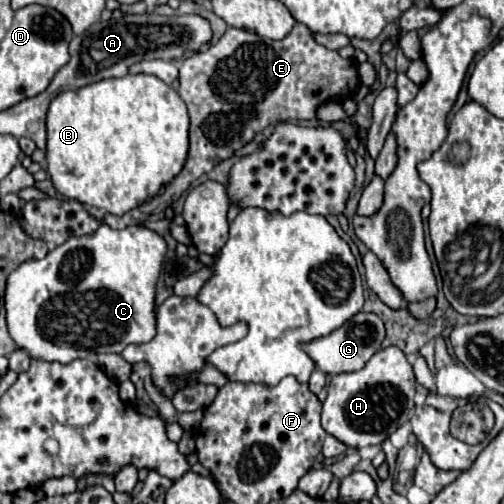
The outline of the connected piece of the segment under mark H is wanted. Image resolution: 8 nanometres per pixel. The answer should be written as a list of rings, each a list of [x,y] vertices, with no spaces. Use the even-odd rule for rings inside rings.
[[[386,347],[372,355],[364,369],[334,375],[322,409],[322,427],[350,449],[382,445],[414,411],[414,373],[398,347]]]

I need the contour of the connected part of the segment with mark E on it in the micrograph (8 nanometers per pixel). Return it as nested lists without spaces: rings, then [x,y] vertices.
[[[298,23],[282,41],[272,41],[244,29],[226,29],[224,37],[208,51],[184,59],[180,65],[180,97],[190,115],[190,151],[182,171],[152,201],[124,213],[122,217],[100,217],[112,229],[142,223],[148,215],[172,205],[192,181],[212,171],[222,159],[230,159],[236,149],[252,141],[264,127],[280,119],[314,119],[318,105],[332,97],[352,97],[360,85],[354,59],[342,59],[314,41],[314,33]]]

